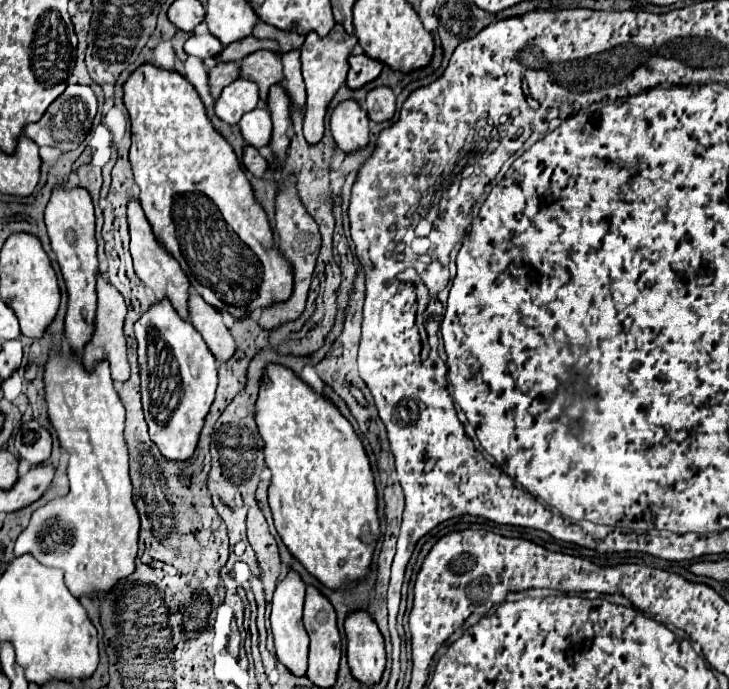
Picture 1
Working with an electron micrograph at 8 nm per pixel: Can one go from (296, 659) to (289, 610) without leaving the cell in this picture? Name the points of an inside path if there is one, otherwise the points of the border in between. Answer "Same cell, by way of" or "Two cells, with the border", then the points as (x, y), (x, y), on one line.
Same cell, by way of (294, 635)

